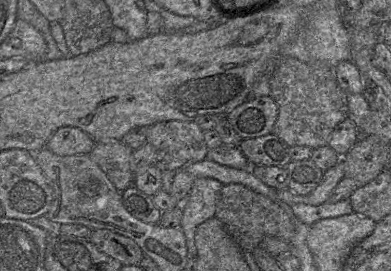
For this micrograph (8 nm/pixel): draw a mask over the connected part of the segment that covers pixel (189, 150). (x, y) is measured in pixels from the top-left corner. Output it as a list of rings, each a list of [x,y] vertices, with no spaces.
[[[164,121],[148,128],[146,141],[158,150],[183,153],[183,158],[190,164],[206,159],[208,148],[203,133],[195,121]]]

